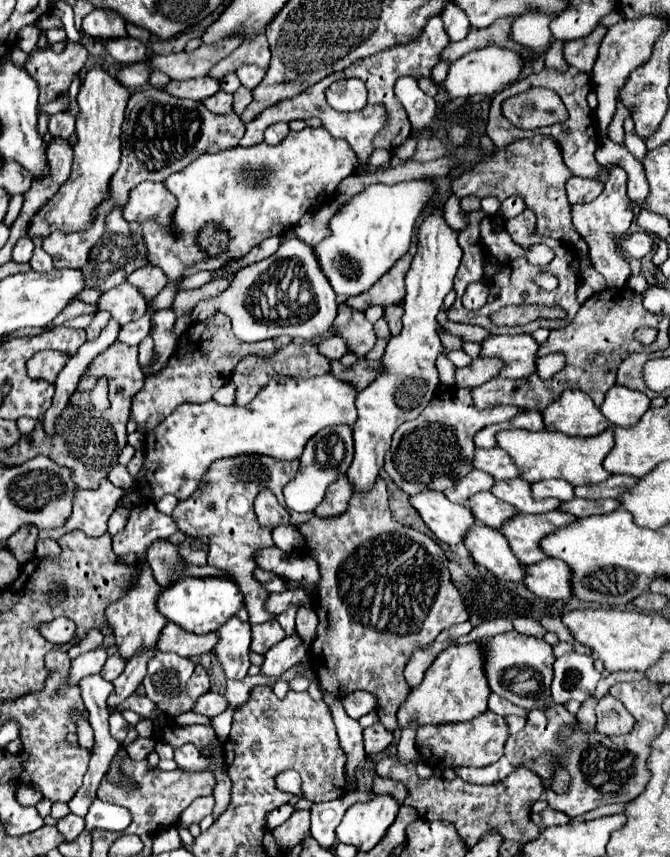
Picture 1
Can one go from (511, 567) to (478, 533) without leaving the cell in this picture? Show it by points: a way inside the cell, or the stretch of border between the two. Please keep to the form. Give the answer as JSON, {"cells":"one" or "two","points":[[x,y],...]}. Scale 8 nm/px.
{"cells":"one","points":[[497,546]]}

